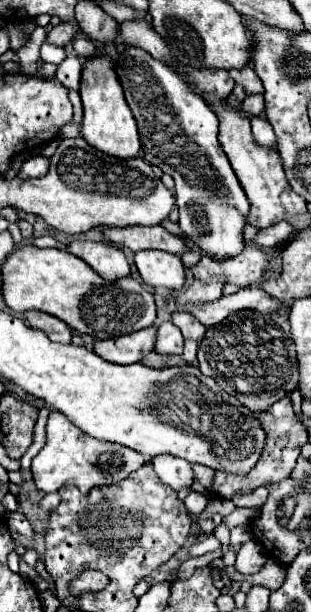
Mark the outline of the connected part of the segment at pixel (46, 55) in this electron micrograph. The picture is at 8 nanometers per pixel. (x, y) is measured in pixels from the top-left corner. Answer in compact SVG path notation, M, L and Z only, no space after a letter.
M43 44L41 46L41 60L47 62L47 64L59 64L65 60L65 48L59 48L59 46L53 46L53 44Z

